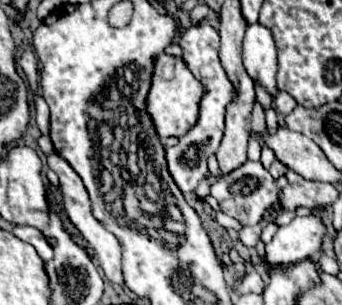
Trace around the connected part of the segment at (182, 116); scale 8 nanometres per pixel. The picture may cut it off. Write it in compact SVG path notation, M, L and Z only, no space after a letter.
M165 53L155 57L151 87L149 87L145 103L147 103L147 113L161 139L183 137L195 125L197 115L199 115L201 97L203 97L203 85L193 77L193 73L187 69L181 57L171 57Z

